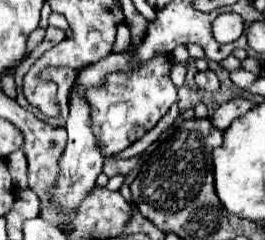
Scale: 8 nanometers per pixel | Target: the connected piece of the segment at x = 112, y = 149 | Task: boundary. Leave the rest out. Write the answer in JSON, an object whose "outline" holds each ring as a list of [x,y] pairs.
{"outline":[[[154,57],[126,75],[110,75],[106,87],[88,95],[92,105],[94,135],[104,155],[120,153],[130,147],[170,109],[170,105],[176,101],[176,87],[170,81],[170,67],[168,57]]]}

